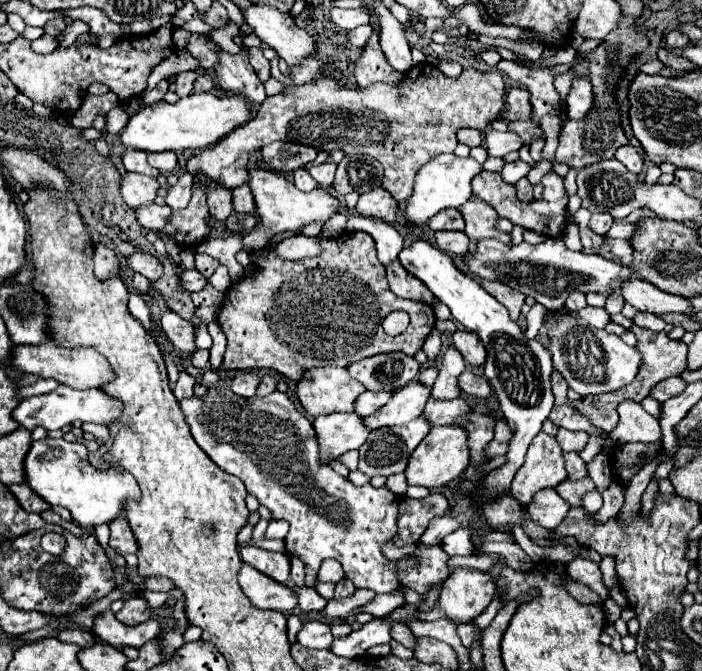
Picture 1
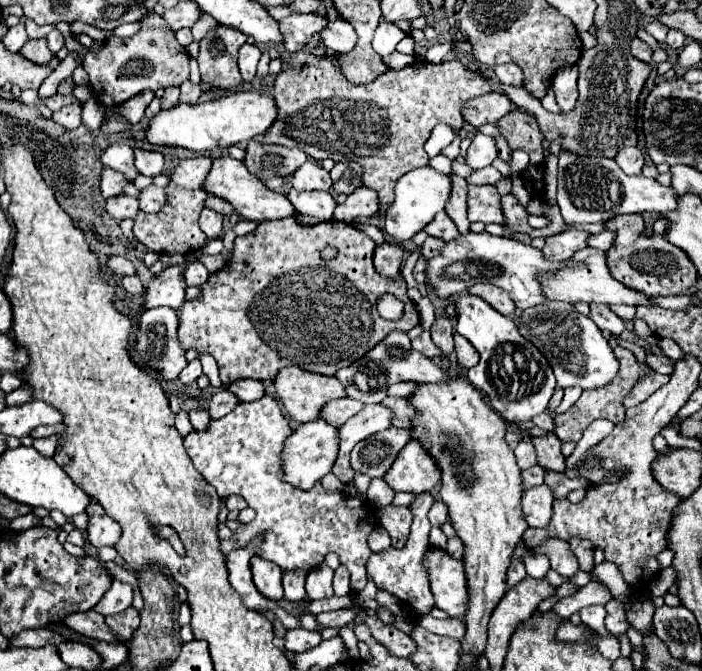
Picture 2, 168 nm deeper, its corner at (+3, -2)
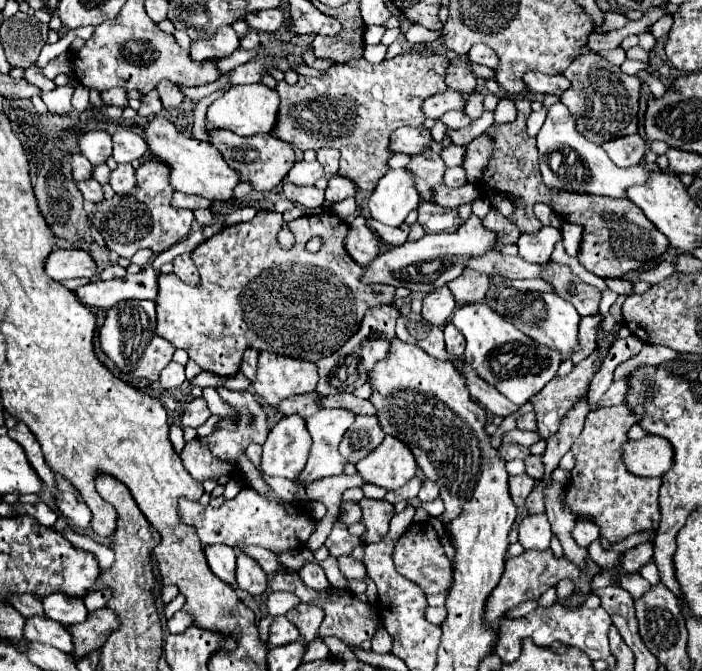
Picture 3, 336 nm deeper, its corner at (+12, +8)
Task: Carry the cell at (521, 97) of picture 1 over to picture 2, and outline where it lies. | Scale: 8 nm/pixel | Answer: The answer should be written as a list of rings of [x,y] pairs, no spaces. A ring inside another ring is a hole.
[[[491,91],[487,95],[479,95],[479,97],[465,101],[461,115],[463,115],[465,123],[479,127],[483,123],[497,123],[509,111],[511,111],[509,97],[505,93],[493,93]]]

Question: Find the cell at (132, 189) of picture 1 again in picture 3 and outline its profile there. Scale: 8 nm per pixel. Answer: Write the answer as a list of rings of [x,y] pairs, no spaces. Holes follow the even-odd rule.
[[[80,153],[72,155],[72,175],[76,181],[84,181],[86,177],[92,177],[92,171],[94,171],[94,167],[90,165],[90,161],[84,155],[80,155]]]

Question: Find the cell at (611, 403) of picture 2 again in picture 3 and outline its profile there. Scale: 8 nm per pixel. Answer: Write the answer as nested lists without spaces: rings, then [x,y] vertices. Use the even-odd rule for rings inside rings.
[[[594,349],[590,357],[574,365],[572,373],[564,379],[552,379],[538,395],[534,395],[530,401],[534,403],[536,419],[538,419],[538,433],[542,439],[548,439],[556,433],[560,427],[560,421],[566,417],[566,413],[580,401],[598,373],[598,359],[600,349]]]

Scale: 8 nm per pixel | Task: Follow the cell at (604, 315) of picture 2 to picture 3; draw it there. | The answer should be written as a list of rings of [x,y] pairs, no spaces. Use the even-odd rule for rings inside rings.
[[[550,263],[546,267],[546,281],[556,289],[556,295],[570,301],[580,315],[596,315],[600,305],[600,289],[584,283],[576,275],[570,273],[566,265]]]

